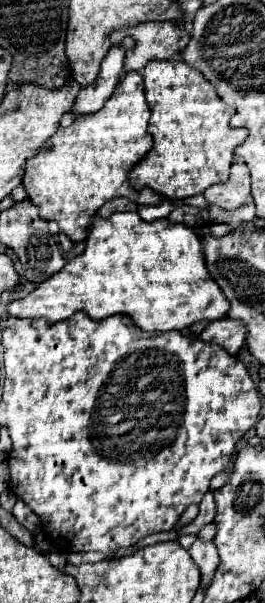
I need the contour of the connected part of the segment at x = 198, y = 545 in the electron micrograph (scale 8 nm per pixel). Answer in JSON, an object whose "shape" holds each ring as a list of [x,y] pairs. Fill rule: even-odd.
{"shape":[[[197,538],[195,544],[189,548],[189,554],[201,570],[201,584],[209,586],[209,582],[213,582],[213,574],[217,570],[217,562],[219,562],[219,554],[217,554],[215,544],[213,542],[201,542]]]}

